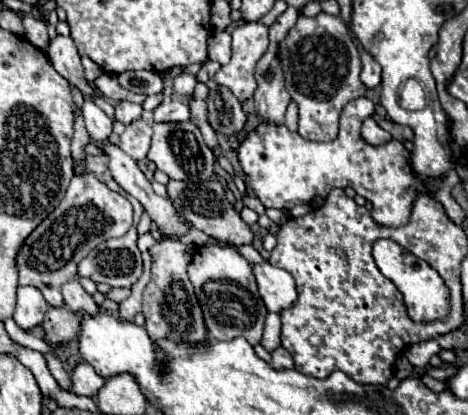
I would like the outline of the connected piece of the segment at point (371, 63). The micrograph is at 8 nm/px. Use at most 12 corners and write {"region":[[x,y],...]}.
{"region":[[359,46],[363,84],[367,88],[379,86],[381,66]]}

